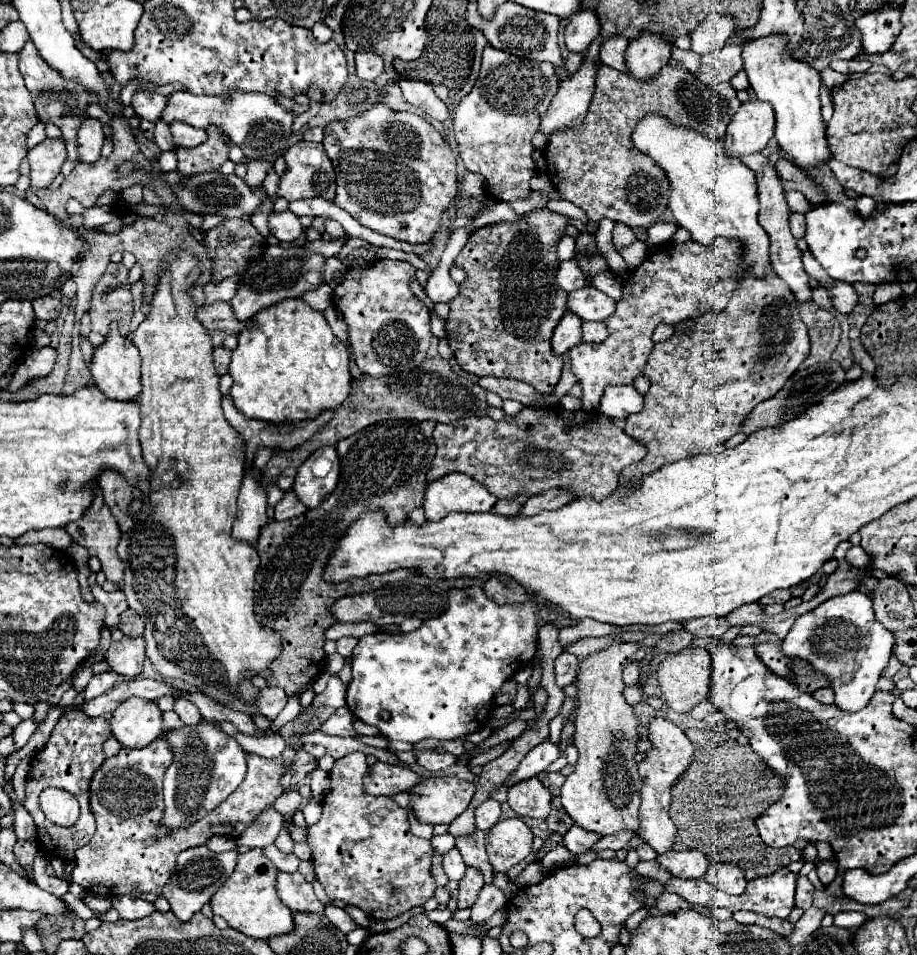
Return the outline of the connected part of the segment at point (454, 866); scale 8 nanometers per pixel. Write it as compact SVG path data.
M452 849L452 851L448 851L444 855L442 867L444 867L448 879L456 879L456 881L460 881L464 877L464 871L466 871L466 863L464 863L464 859L462 859L458 849Z

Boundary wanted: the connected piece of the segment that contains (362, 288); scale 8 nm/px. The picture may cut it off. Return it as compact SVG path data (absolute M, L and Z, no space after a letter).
M378 259L368 267L350 267L342 277L338 287L334 289L334 307L342 313L344 321L350 327L350 351L358 369L370 377L384 377L394 373L410 373L422 365L426 359L426 351L430 347L430 315L426 305L412 293L410 283L416 279L416 267L406 261Z

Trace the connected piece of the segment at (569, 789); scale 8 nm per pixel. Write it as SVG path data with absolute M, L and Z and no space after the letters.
M616 641L606 649L584 657L578 673L578 711L574 745L580 753L576 769L560 789L562 807L576 825L602 837L618 831L638 833L640 777L634 763L638 721L632 707L624 701L622 669L634 659L640 643Z

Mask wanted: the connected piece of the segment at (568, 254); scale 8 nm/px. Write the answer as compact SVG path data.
M566 235L564 241L558 241L558 257L560 259L572 259L574 257L574 239L570 235Z

